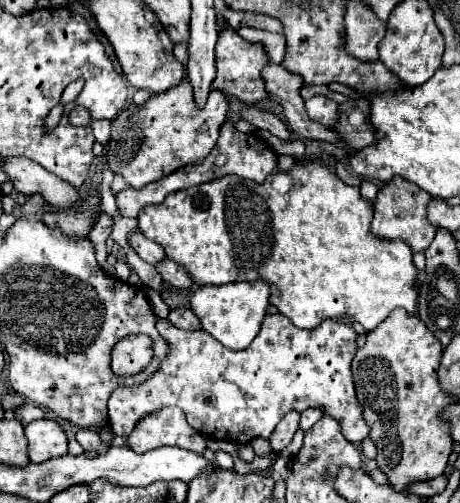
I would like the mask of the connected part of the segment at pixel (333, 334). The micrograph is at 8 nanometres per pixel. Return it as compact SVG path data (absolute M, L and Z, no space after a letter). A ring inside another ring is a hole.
M282 313L266 315L258 337L250 343L250 347L242 351L222 347L202 329L198 331L176 329L164 319L158 319L156 327L160 331L160 337L168 341L170 355L162 361L160 369L142 385L114 389L108 401L110 427L114 435L128 437L136 427L136 423L146 413L158 411L162 407L180 407L192 429L196 429L202 435L208 433L208 437L218 437L234 443L250 443L254 437L268 439L286 413L290 411L300 413L308 407L318 407L326 415L332 415L340 423L344 437L350 439L352 443L362 443L362 439L370 435L370 427L366 427L366 421L362 421L362 407L358 407L358 399L354 399L354 381L350 363L356 353L356 331L352 327L328 319L320 327L306 331L294 327Z

